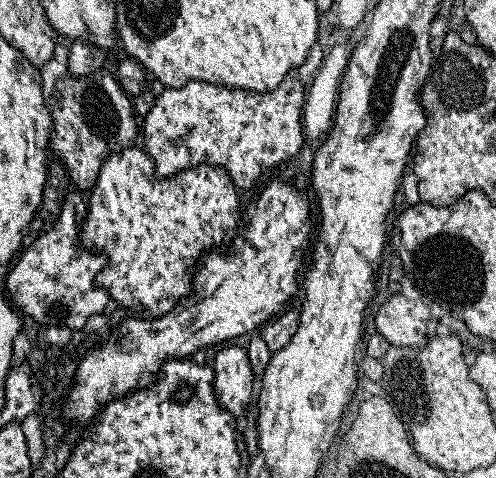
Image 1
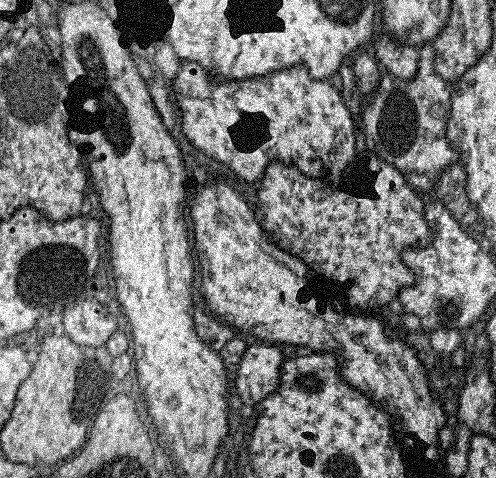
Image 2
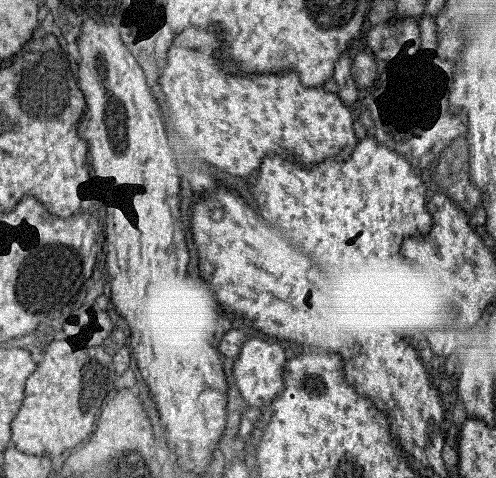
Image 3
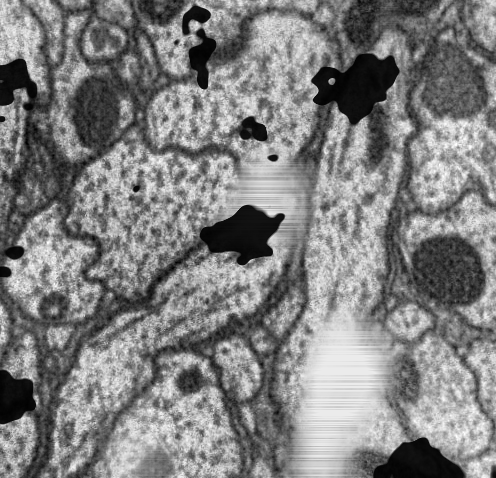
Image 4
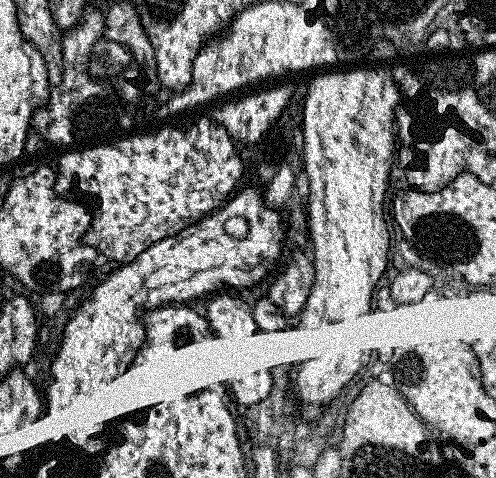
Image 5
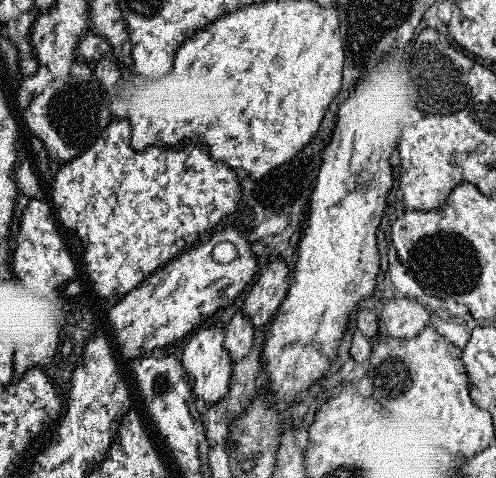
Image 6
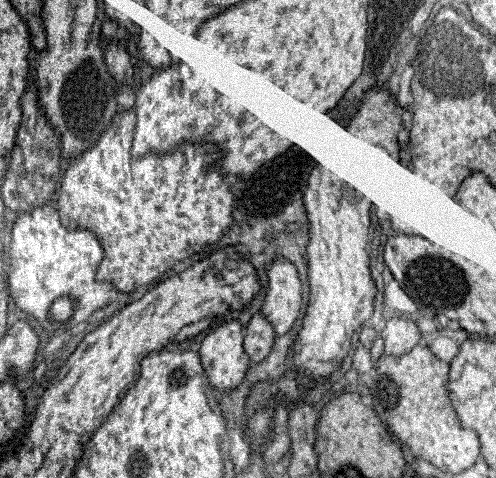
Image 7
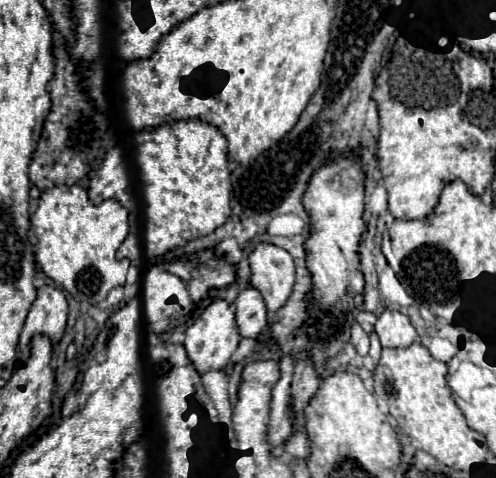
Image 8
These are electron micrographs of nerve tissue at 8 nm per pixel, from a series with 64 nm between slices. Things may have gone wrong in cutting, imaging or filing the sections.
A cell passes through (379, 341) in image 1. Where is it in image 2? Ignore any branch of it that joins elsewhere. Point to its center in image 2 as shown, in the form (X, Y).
(117, 344)

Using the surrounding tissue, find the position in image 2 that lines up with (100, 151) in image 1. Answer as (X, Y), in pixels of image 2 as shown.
(402, 164)

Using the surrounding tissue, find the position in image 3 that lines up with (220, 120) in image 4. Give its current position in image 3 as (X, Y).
(273, 123)

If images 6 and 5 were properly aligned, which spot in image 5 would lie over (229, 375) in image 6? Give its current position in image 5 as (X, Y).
(268, 374)

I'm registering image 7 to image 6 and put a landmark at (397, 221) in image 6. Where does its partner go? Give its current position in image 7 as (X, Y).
(388, 240)

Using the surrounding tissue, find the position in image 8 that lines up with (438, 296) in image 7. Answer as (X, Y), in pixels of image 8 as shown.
(433, 292)

